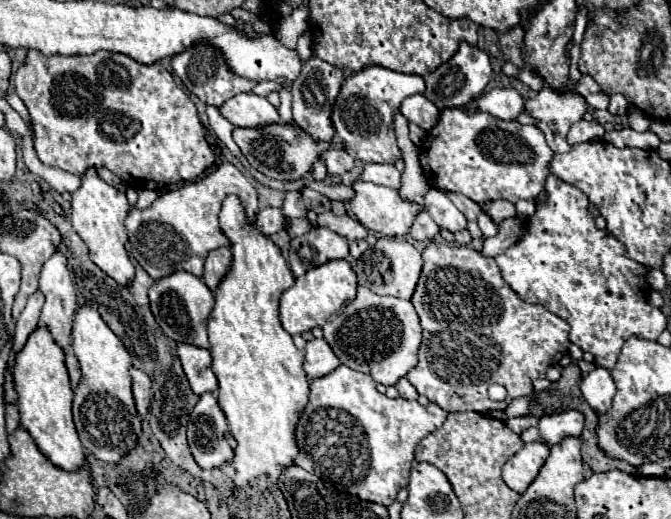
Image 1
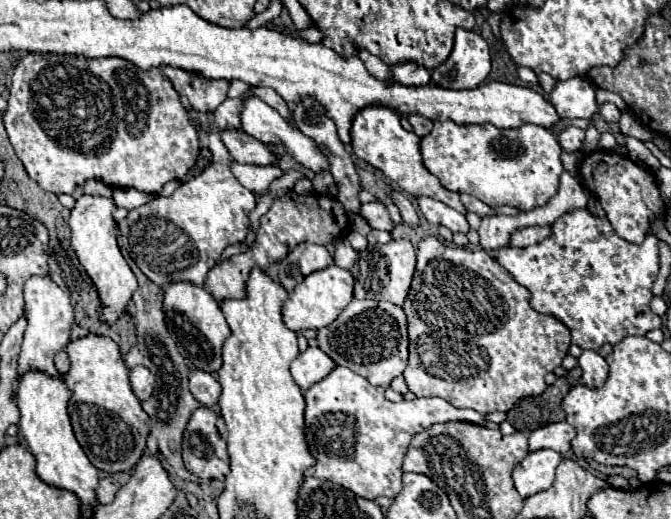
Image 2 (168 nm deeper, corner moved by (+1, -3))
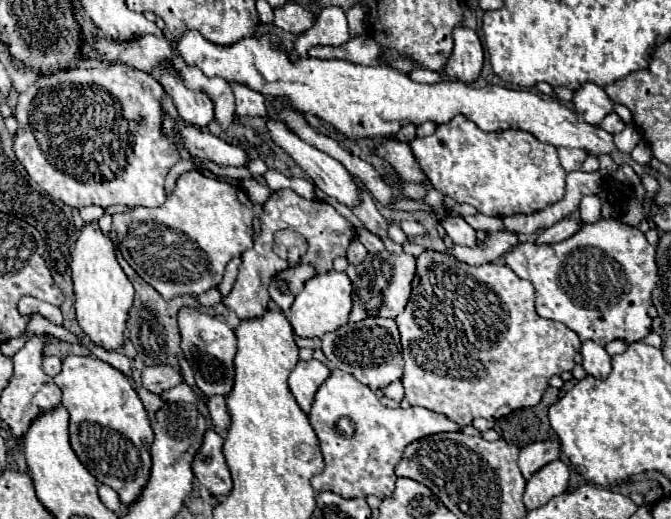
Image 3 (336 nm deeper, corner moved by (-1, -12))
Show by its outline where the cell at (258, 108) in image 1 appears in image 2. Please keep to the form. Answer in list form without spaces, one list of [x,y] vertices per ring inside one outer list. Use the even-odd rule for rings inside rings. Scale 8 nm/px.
[[[257,97],[245,99],[245,103],[243,103],[243,113],[241,113],[241,125],[243,125],[243,131],[245,131],[245,133],[249,133],[251,137],[259,139],[259,141],[265,143],[265,145],[283,145],[285,151],[287,151],[297,163],[305,165],[307,169],[311,169],[311,171],[315,171],[315,173],[329,171],[329,161],[327,161],[327,157],[321,153],[319,145],[317,145],[311,137],[303,135],[297,127],[293,127],[291,123],[287,123],[273,107],[269,107],[269,105],[263,103],[261,99],[257,99]]]

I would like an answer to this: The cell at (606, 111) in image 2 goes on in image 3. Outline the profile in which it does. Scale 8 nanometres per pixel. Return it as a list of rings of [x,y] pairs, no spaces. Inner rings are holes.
[[[611,112],[601,124],[599,124],[605,132],[611,132],[611,134],[617,134],[617,132],[621,132],[623,128],[625,128],[625,124],[623,124],[623,120],[615,114],[615,112]]]

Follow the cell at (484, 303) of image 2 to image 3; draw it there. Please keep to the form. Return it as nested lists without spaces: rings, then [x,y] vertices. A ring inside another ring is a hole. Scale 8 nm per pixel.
[[[421,252],[411,298],[405,312],[395,318],[403,344],[405,374],[401,382],[407,402],[445,414],[461,426],[471,424],[475,418],[499,420],[513,410],[537,406],[551,376],[573,370],[573,358],[581,350],[581,342],[565,324],[539,318],[533,302],[533,284],[517,278],[505,264],[469,266],[447,252]]]

